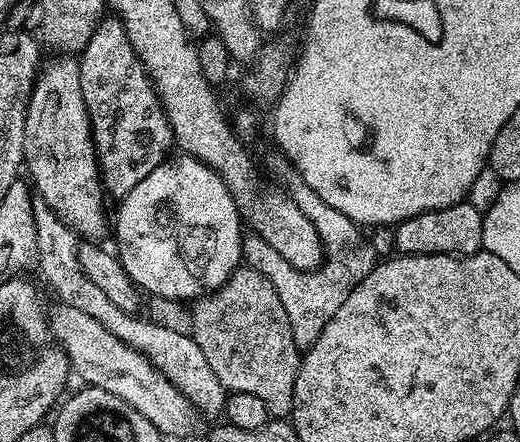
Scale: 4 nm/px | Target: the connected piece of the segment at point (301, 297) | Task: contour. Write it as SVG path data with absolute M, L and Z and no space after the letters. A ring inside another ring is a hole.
M275 154L271 160L271 168L283 179L282 187L293 198L293 202L297 202L301 214L305 214L305 218L309 218L309 222L317 230L323 243L323 262L314 270L295 268L289 262L285 262L285 258L281 258L281 254L277 254L277 250L273 250L269 242L254 234L242 237L242 259L273 284L278 297L281 298L281 305L288 314L296 346L300 350L306 350L315 345L329 318L337 314L341 302L345 302L351 291L372 272L377 257L364 229L354 224L345 214L341 214L339 208L329 206L329 202L325 202L316 192L309 190L303 176L286 156Z

